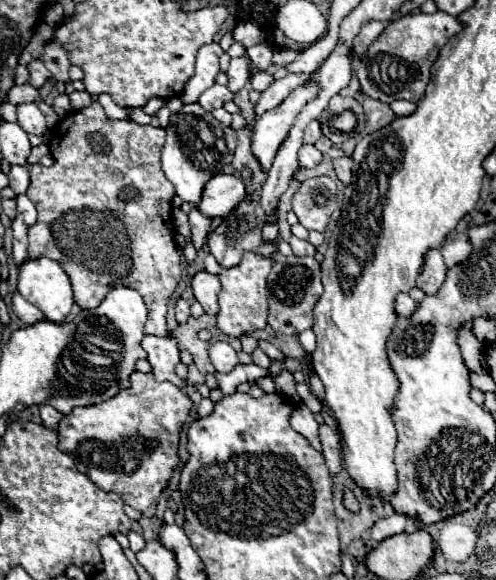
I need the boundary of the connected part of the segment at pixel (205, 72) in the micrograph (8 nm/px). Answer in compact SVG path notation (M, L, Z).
M209 43L199 49L197 63L195 63L195 75L189 79L185 93L181 95L183 103L197 103L199 95L215 83L215 77L219 73L219 57L223 49L219 43Z

